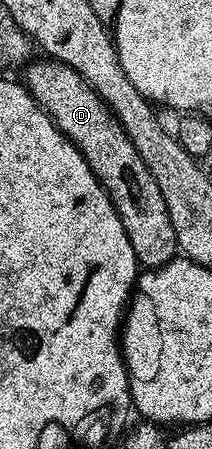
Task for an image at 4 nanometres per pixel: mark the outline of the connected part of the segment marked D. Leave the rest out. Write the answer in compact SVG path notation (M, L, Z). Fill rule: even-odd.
M50 57L39 58L43 59L37 60L36 58L26 64L27 92L35 98L39 103L39 108L54 121L61 134L82 153L89 167L93 169L97 181L106 189L107 195L113 201L121 217L121 225L125 225L125 233L129 237L129 245L133 245L136 259L144 268L150 269L176 258L177 244L173 233L173 221L169 221L169 209L165 205L165 197L161 197L161 188L158 187L157 181L153 181L153 173L149 173L145 161L141 161L141 153L137 153L133 141L125 133L125 129L111 112L110 107L96 93L94 87L90 87L72 67Z

